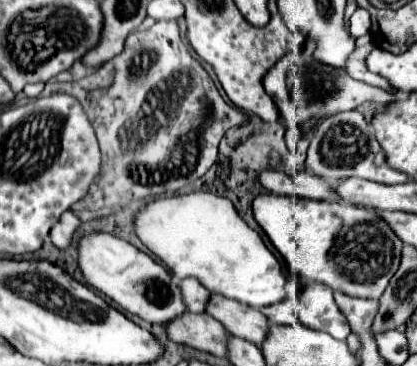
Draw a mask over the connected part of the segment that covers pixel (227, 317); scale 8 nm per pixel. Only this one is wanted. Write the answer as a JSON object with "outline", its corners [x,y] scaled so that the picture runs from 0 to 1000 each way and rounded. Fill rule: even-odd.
{"outline":[[[506,806],[496,822],[496,861],[535,883],[554,915],[592,926],[621,943],[640,921],[645,877],[607,839],[544,817],[535,806]]]}

